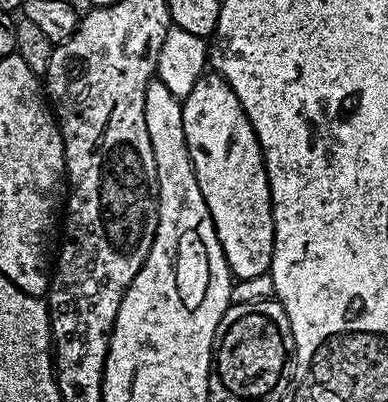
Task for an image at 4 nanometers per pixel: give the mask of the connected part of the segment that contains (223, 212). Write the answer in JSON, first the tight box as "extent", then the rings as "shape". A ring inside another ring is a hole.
{"extent":[182,72,274,279],"shape":[[[206,72],[194,84],[194,92],[182,99],[182,128],[186,132],[186,148],[194,164],[194,176],[198,176],[198,188],[206,200],[206,208],[212,217],[222,252],[228,261],[233,279],[253,278],[269,273],[274,252],[274,220],[268,173],[264,167],[264,154],[256,139],[254,128],[240,106],[238,96],[221,74]]]}

